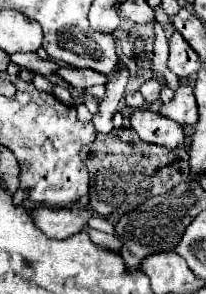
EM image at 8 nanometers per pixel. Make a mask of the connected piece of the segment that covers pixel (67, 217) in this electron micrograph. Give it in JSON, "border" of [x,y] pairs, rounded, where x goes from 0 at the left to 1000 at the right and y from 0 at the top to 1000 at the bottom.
{"border":[[[194,704],[146,718],[165,765],[243,813],[320,813],[408,779],[437,745],[427,711],[272,711],[272,704]]]}

